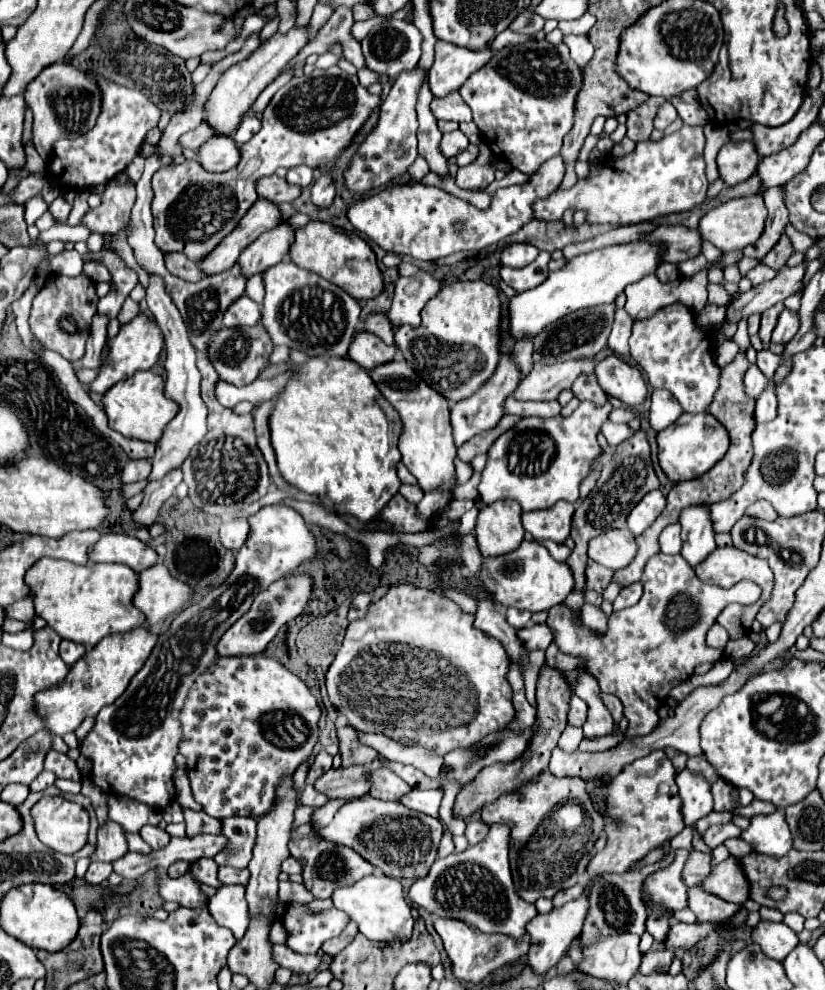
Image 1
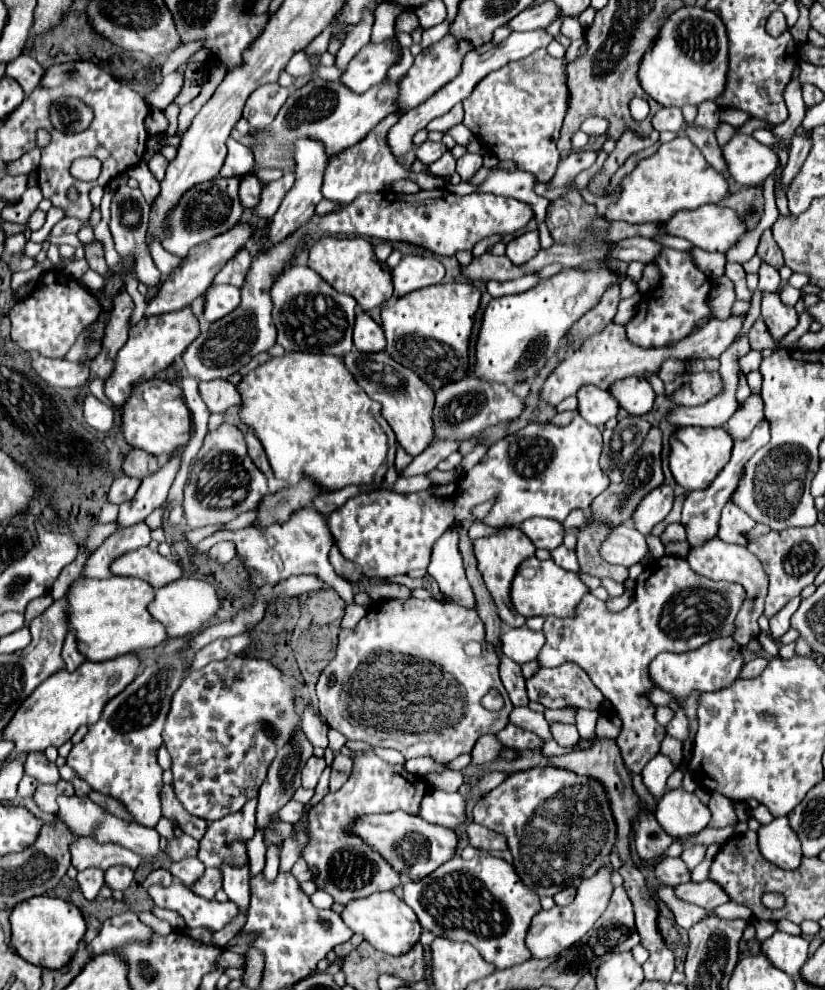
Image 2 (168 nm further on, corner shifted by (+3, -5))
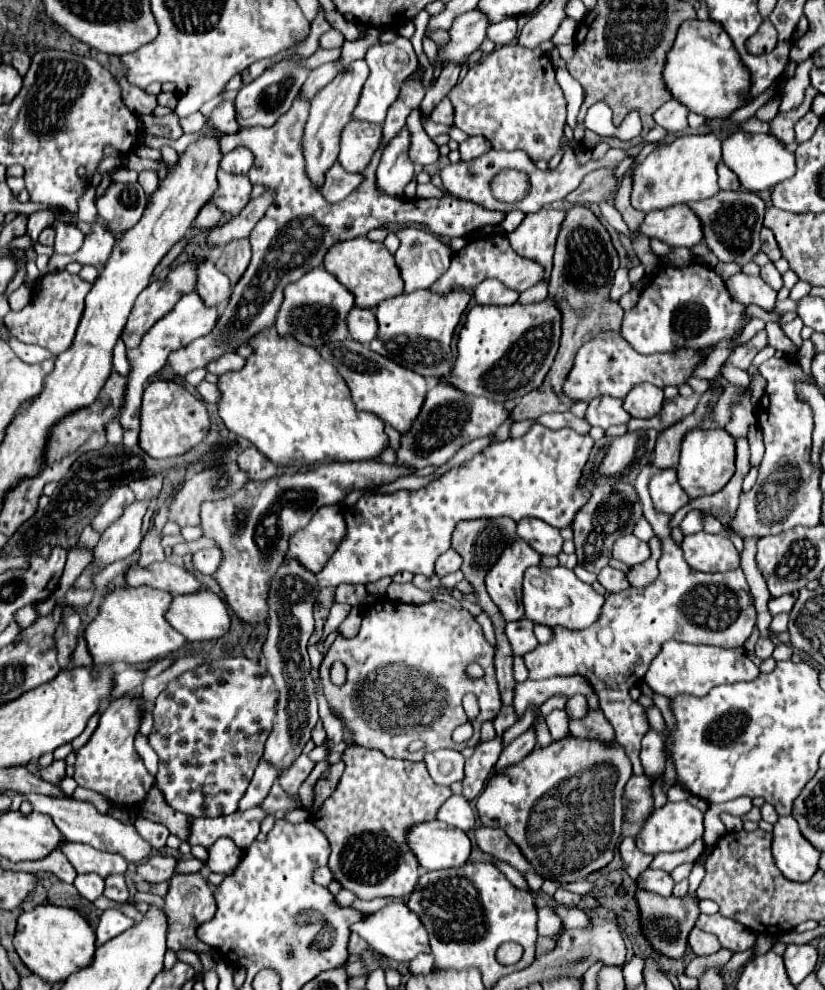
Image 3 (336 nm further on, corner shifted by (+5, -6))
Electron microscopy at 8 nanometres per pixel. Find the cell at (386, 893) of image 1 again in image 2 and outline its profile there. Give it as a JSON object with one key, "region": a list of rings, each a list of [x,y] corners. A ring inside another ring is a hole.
{"region":[[[382,891],[362,899],[352,899],[344,907],[342,919],[354,933],[364,935],[364,939],[374,949],[388,955],[404,955],[420,939],[422,933],[422,925],[418,923],[414,911],[410,911],[410,907],[406,907],[406,903],[394,891]]]}

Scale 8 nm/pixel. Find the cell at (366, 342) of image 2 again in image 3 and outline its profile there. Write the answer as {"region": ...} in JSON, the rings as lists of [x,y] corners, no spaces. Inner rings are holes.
{"region":[[[354,306],[348,316],[346,316],[346,326],[348,326],[348,336],[356,342],[368,344],[376,338],[378,324],[374,318],[374,310],[364,310]]]}

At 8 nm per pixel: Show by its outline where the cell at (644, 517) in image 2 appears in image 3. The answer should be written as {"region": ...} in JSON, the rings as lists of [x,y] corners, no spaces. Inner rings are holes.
{"region":[[[664,468],[658,470],[652,480],[650,480],[650,494],[656,510],[676,514],[682,506],[690,502],[688,494],[680,488],[676,480],[676,470],[674,468]]]}

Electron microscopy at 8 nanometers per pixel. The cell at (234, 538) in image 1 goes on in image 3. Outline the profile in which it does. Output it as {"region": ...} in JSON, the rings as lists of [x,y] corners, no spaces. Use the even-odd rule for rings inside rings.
{"region":[[[204,548],[192,556],[194,570],[198,570],[200,574],[206,574],[206,576],[216,572],[218,564],[220,564],[220,550],[218,548]]]}

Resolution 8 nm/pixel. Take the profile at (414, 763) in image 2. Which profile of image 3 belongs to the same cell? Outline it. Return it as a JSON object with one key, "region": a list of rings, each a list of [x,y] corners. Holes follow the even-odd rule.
{"region":[[[436,750],[424,756],[426,768],[432,776],[432,780],[440,786],[452,786],[454,782],[460,782],[464,778],[464,758],[456,750]]]}

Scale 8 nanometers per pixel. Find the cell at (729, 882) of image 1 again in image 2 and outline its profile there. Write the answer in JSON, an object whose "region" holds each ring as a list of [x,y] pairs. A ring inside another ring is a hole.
{"region":[[[706,879],[702,883],[688,881],[684,885],[678,885],[674,891],[680,899],[686,899],[688,903],[700,905],[704,909],[716,909],[718,905],[724,905],[730,901],[726,891],[722,891],[722,887],[712,879]]]}

